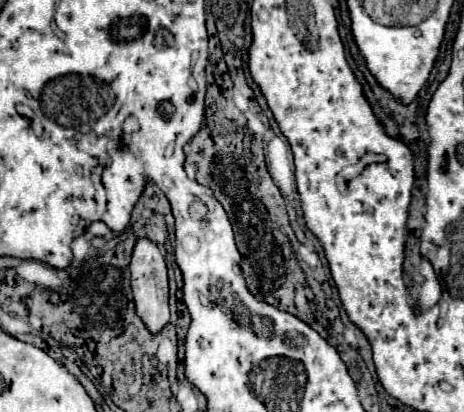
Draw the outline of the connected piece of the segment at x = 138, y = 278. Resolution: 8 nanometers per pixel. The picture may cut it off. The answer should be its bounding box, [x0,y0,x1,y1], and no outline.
[129,238,169,334]

